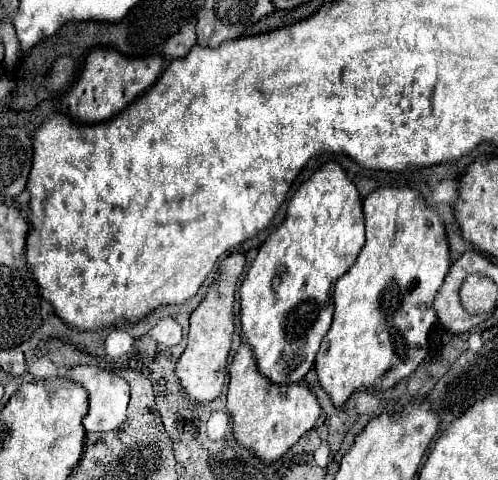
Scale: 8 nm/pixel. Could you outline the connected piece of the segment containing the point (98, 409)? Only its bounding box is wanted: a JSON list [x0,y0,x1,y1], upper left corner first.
[67,366,129,432]

